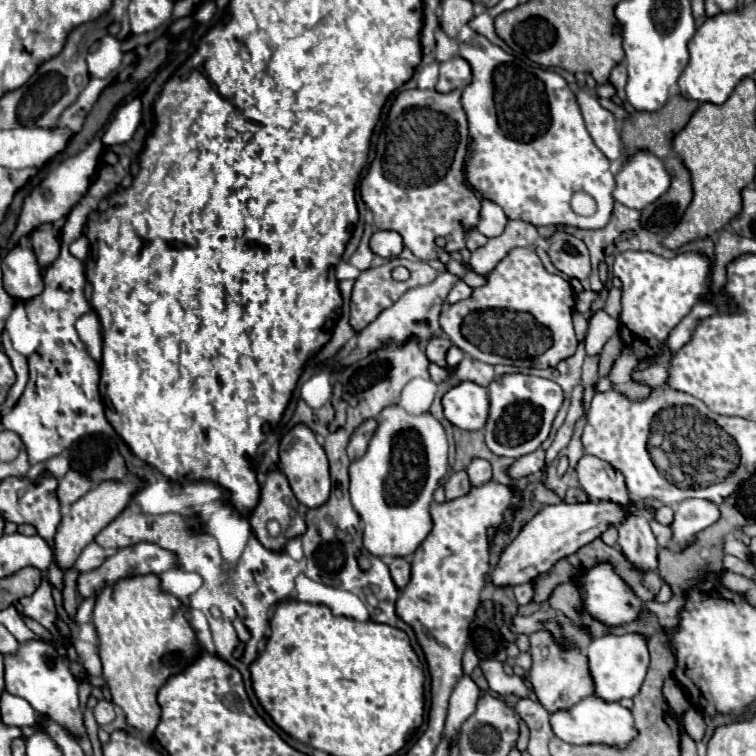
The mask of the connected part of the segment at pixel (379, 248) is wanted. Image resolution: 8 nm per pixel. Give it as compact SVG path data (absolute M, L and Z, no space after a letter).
M376 231L370 239L370 249L384 259L392 259L400 255L404 245L402 237L396 231Z

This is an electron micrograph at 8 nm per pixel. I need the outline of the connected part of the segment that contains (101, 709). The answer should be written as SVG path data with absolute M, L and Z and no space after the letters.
M100 699L100 701L96 703L96 707L94 707L92 713L94 713L94 719L96 719L98 725L106 725L106 723L110 723L110 721L116 717L114 705L112 705L110 701L106 701L106 699Z

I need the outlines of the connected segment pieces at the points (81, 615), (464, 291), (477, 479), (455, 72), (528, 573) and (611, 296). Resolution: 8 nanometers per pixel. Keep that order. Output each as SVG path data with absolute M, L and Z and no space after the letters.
M92 597L92 599L86 599L84 603L80 603L80 605L78 605L76 621L78 621L80 625L84 625L84 623L88 623L88 621L90 621L90 615L92 615L92 607L94 607L94 599L96 599L96 597Z
M458 281L458 283L450 289L450 293L448 293L448 297L446 297L446 303L452 305L452 303L456 303L456 301L462 301L462 299L470 297L470 293L472 293L472 289L470 289L464 281Z
M472 459L466 469L472 487L480 487L486 483L486 459Z
M452 57L446 63L440 63L440 77L436 83L438 93L450 93L452 89L464 89L470 83L470 65L462 57Z
M588 501L588 503L560 503L540 509L540 513L528 521L518 537L502 551L498 565L490 573L494 585L520 585L532 581L536 575L550 571L560 559L574 555L580 547L600 537L608 527L618 527L626 517L628 509L614 501Z
M612 287L608 291L608 297L606 297L606 303L604 303L604 310L613 318L619 316L621 313L621 290Z

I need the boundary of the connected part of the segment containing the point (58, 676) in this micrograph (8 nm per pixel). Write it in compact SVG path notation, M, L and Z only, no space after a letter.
M42 639L22 643L18 653L6 655L6 689L12 695L26 699L38 713L54 719L62 729L66 729L74 739L86 737L84 709L78 699L78 683L70 671L68 659L60 659L56 647Z

